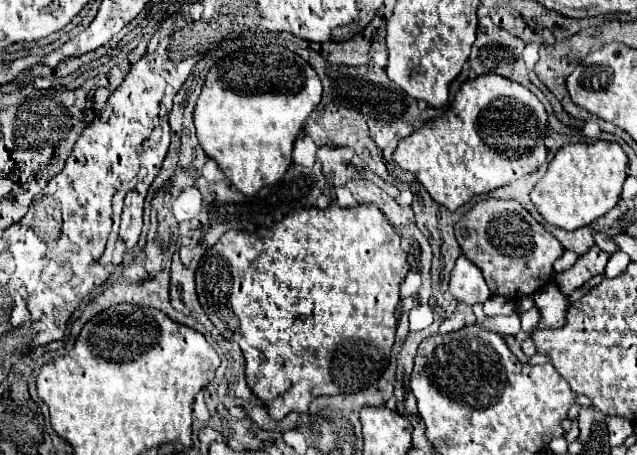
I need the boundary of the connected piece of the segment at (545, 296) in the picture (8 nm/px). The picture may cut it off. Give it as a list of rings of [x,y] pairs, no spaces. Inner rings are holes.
[[[546,283],[544,287],[540,287],[534,293],[534,305],[540,313],[540,321],[534,329],[526,331],[526,335],[532,335],[536,331],[544,331],[544,329],[558,329],[566,323],[566,313],[570,309],[570,299],[568,295],[564,295],[556,285]]]

